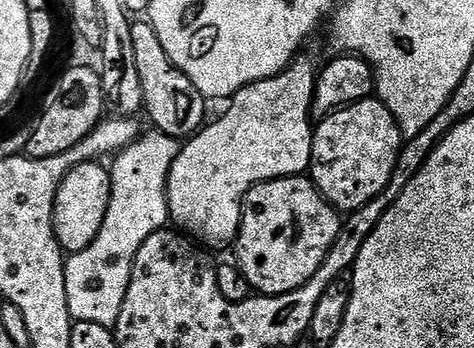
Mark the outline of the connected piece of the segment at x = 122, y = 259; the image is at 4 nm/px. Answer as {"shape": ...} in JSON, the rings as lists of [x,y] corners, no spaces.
{"shape":[[[148,129],[111,160],[112,192],[110,205],[106,209],[106,221],[102,221],[102,229],[98,229],[98,237],[94,237],[94,241],[90,241],[86,249],[71,252],[64,265],[66,301],[75,322],[115,328],[118,313],[122,313],[122,305],[126,301],[126,289],[130,285],[130,273],[134,269],[134,257],[138,257],[138,249],[142,249],[146,237],[165,230],[169,226],[168,174],[178,157],[181,146],[181,140],[161,131]]]}

